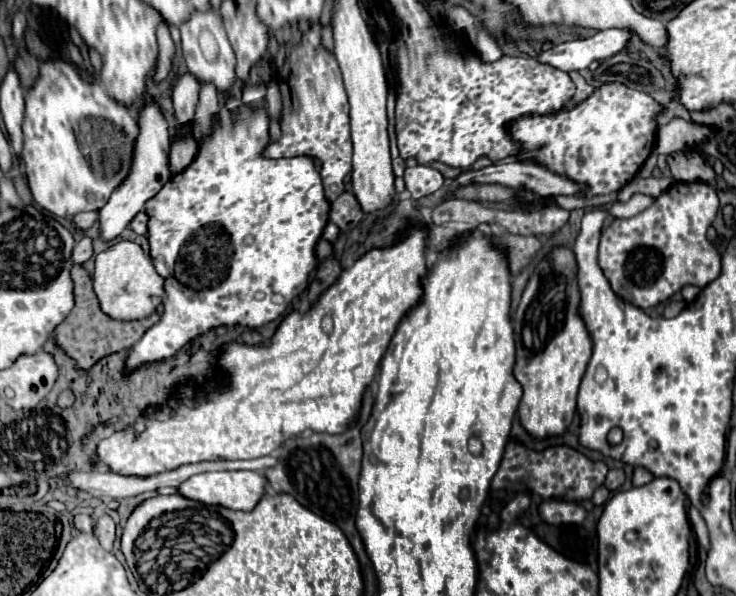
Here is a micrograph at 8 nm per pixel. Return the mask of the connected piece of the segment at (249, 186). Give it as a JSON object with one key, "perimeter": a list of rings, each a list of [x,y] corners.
{"perimeter":[[[242,105],[238,109],[236,115],[236,123],[230,117],[230,111],[224,107],[220,109],[220,117],[218,117],[218,125],[214,127],[212,135],[204,139],[202,147],[198,149],[196,159],[176,177],[172,177],[156,197],[152,197],[146,203],[146,213],[150,217],[148,221],[148,241],[150,241],[150,255],[154,261],[156,271],[164,277],[164,313],[160,317],[160,321],[150,327],[140,341],[130,349],[130,355],[124,363],[124,375],[130,375],[134,371],[138,371],[140,367],[148,365],[148,363],[156,363],[156,361],[164,361],[168,357],[172,357],[178,349],[182,349],[188,341],[192,341],[194,337],[206,333],[212,327],[218,325],[244,325],[244,327],[262,327],[270,321],[274,321],[278,315],[282,315],[286,311],[286,307],[290,305],[290,301],[302,293],[308,287],[308,275],[314,271],[316,267],[316,255],[314,255],[314,247],[316,241],[324,229],[324,225],[328,223],[328,211],[330,211],[330,203],[324,197],[322,191],[322,179],[320,173],[314,165],[314,161],[310,157],[292,157],[292,159],[264,159],[260,157],[260,151],[268,145],[268,115],[264,109],[248,109],[246,105]]]}

